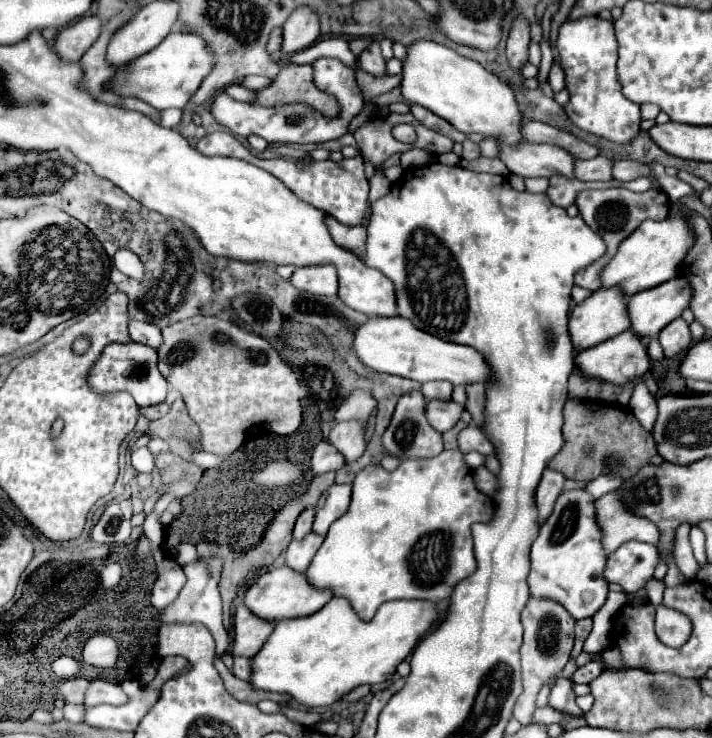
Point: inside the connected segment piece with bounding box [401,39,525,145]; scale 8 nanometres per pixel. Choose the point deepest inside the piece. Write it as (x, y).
(458, 89)

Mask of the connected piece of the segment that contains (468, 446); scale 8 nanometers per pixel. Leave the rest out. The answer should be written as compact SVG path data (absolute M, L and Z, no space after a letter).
M473 423L467 425L467 427L459 433L457 441L459 441L459 449L461 449L463 453L469 453L469 451L479 451L481 455L493 453L491 443L485 439L485 435L481 433L481 429L479 429L477 425L473 425Z

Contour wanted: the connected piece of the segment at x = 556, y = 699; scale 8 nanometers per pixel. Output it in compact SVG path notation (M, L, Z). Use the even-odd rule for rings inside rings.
M555 679L555 685L549 695L549 705L565 715L583 717L583 711L575 705L575 695L571 691L571 679Z

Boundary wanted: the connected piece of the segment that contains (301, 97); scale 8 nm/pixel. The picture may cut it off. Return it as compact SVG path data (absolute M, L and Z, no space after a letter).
M287 65L275 77L275 81L257 93L259 105L279 105L279 103L307 103L319 109L323 115L335 115L339 111L335 99L319 89L313 83L313 65Z

